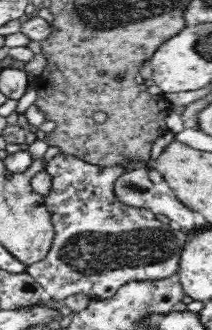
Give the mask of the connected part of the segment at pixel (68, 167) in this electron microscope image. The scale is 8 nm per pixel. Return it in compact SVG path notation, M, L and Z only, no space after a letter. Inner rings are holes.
M60 154L46 167L52 178L52 188L44 197L45 207L52 217L54 237L45 259L27 267L25 273L33 277L53 300L63 302L77 294L90 300L105 300L128 282L161 280L178 272L181 249L187 244L189 233L183 229L172 230L168 224L157 221L150 210L125 207L117 202L113 186L123 172L128 172L123 171L123 165L127 164L100 167L72 155Z

